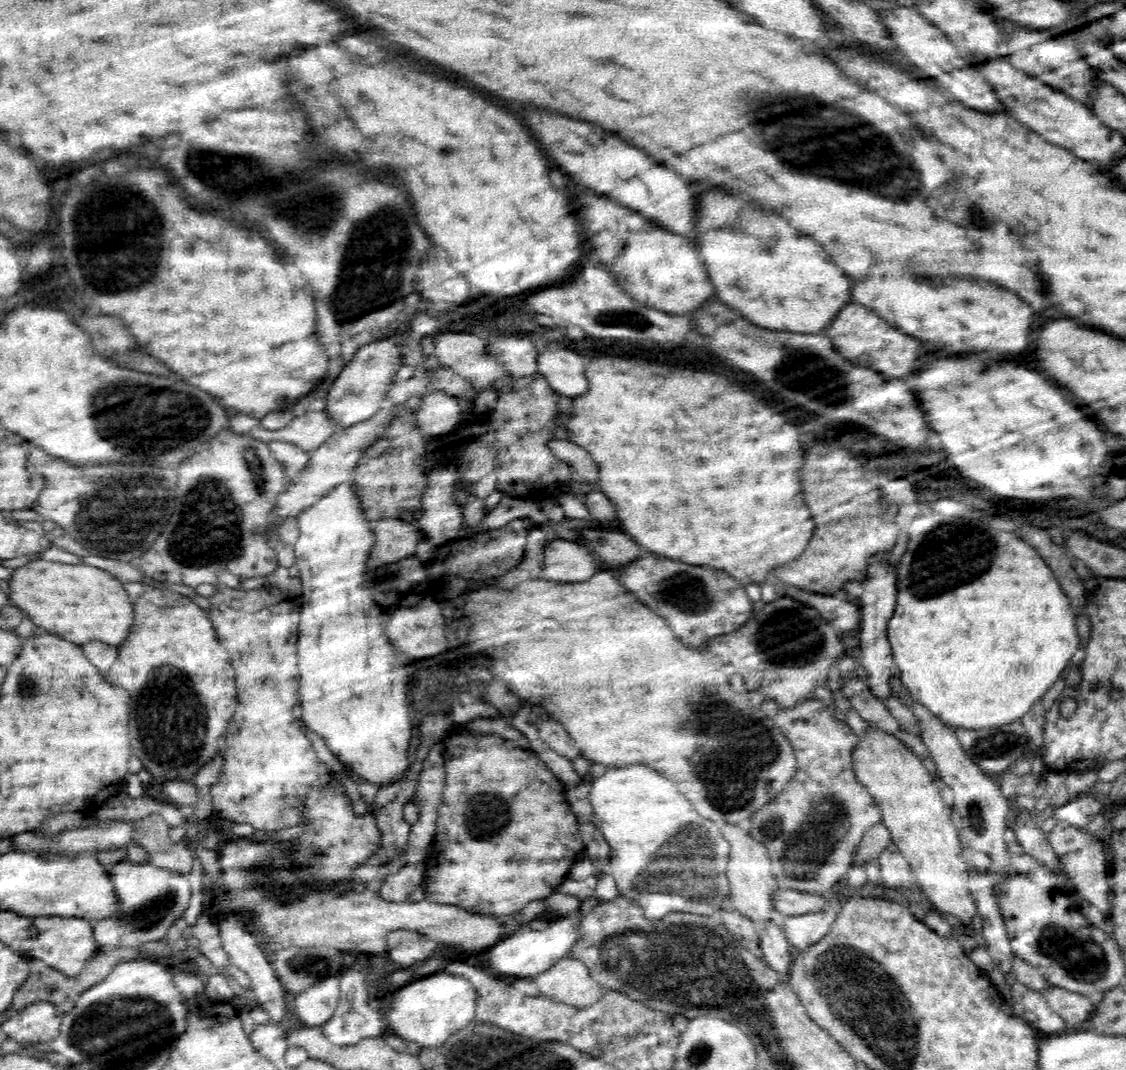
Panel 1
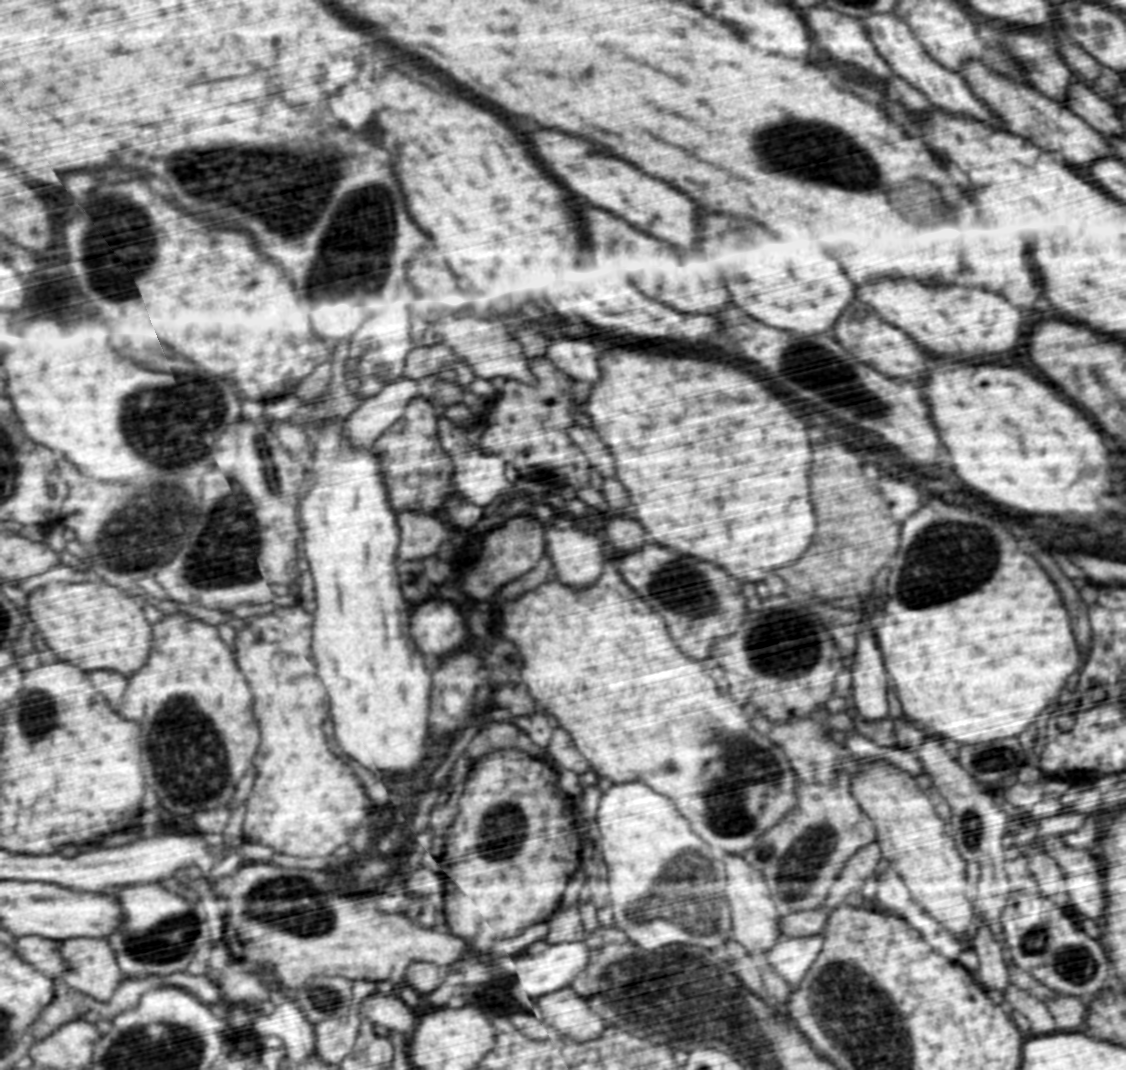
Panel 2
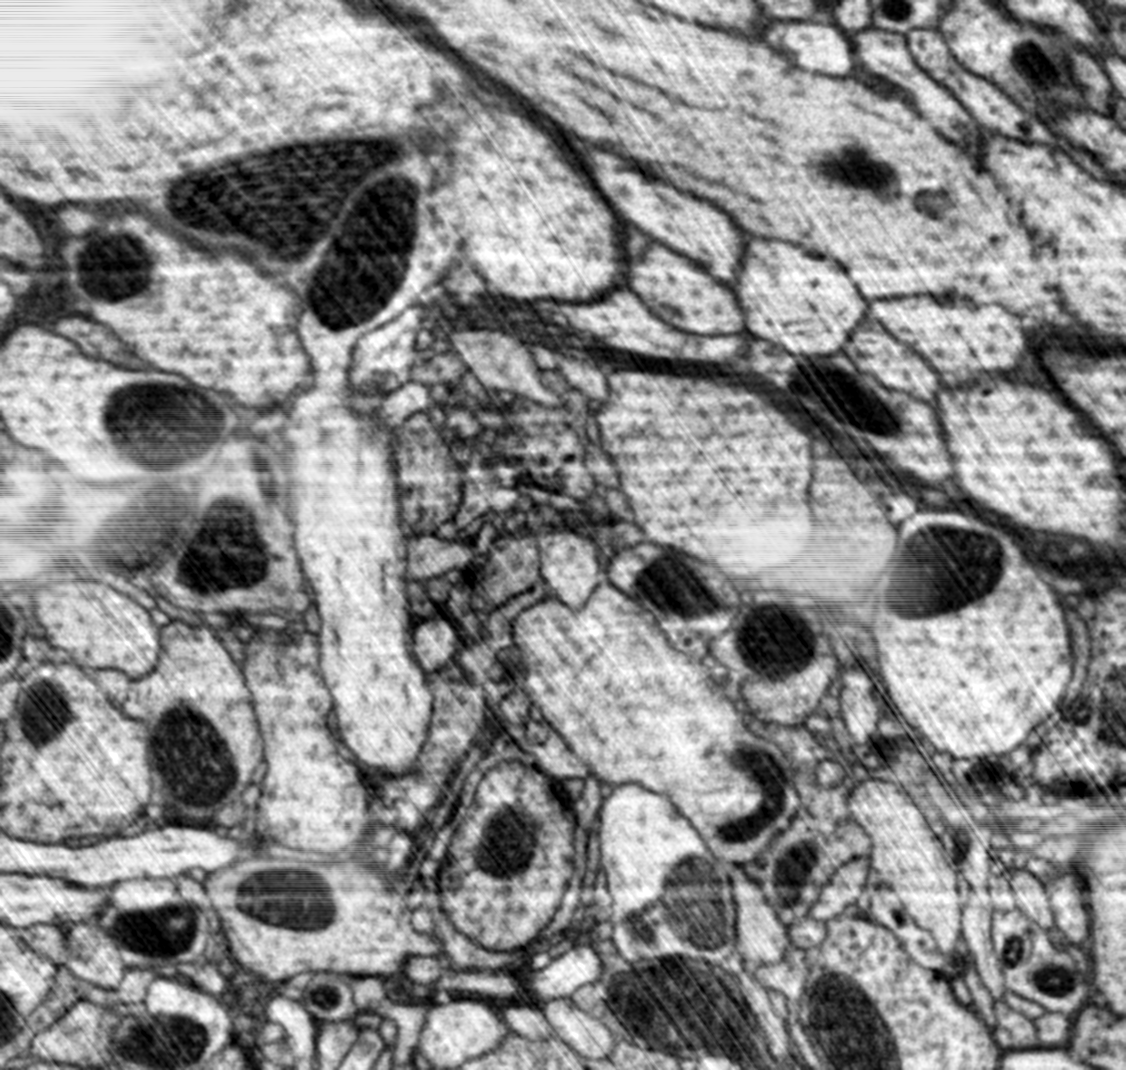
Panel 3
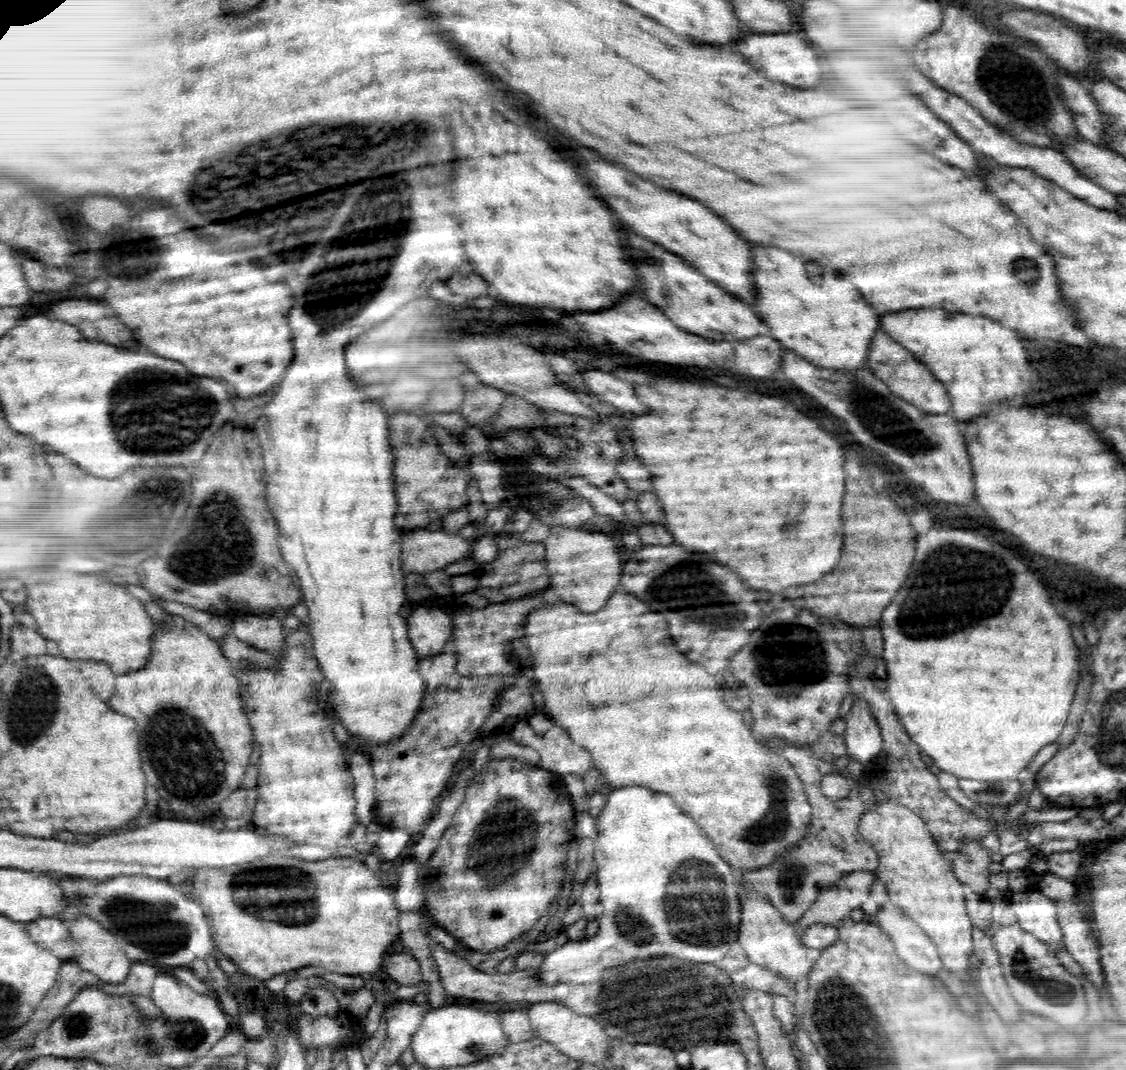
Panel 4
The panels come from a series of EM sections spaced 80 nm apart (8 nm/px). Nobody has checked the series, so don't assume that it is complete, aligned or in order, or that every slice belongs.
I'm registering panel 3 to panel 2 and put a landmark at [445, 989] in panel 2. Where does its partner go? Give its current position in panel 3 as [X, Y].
[441, 983]

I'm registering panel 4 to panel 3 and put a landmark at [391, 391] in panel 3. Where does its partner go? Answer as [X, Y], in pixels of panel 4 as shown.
[377, 385]

